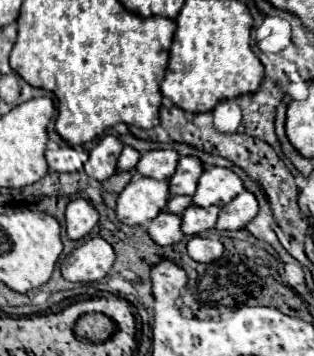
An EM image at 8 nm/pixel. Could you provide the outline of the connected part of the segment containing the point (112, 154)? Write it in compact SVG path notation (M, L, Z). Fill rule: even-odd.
M106 135L104 139L100 139L100 143L90 151L88 163L84 163L86 175L96 181L110 179L116 173L122 149L124 149L122 141L114 135Z

